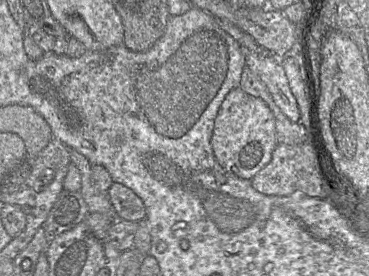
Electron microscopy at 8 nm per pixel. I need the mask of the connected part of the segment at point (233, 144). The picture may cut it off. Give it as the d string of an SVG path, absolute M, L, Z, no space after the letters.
M240 87L231 90L220 106L211 137L212 150L218 163L237 177L251 180L269 163L276 145L275 119L268 105Z

